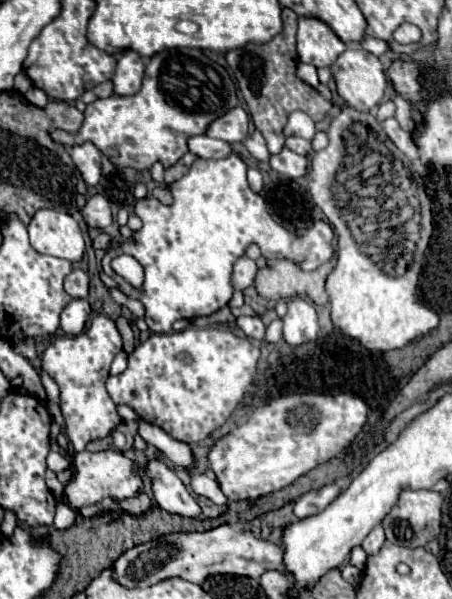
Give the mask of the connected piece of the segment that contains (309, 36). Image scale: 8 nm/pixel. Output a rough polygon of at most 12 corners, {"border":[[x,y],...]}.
{"border":[[300,17],[300,63],[330,67],[346,45],[320,19]]}

